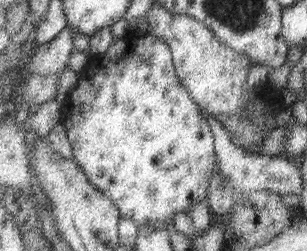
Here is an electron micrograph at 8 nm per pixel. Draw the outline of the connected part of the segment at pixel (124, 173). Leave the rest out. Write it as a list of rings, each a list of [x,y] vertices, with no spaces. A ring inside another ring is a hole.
[[[131,32],[124,37],[114,38],[104,54],[91,58],[88,68],[86,68],[86,74],[82,74],[78,78],[68,97],[70,100],[70,111],[66,112],[63,126],[67,129],[66,132],[74,159],[79,164],[79,167],[88,175],[91,183],[95,184],[96,188],[107,193],[115,201],[116,206],[120,209],[121,218],[132,217],[132,220],[136,221],[140,228],[148,224],[158,225],[158,223],[168,223],[168,225],[173,226],[174,217],[179,212],[191,210],[199,202],[208,200],[211,178],[218,163],[217,154],[215,153],[215,132],[212,130],[211,124],[208,122],[199,104],[196,104],[196,101],[192,98],[191,92],[184,88],[174,64],[171,46],[167,43],[167,40],[149,34],[139,37]]]

